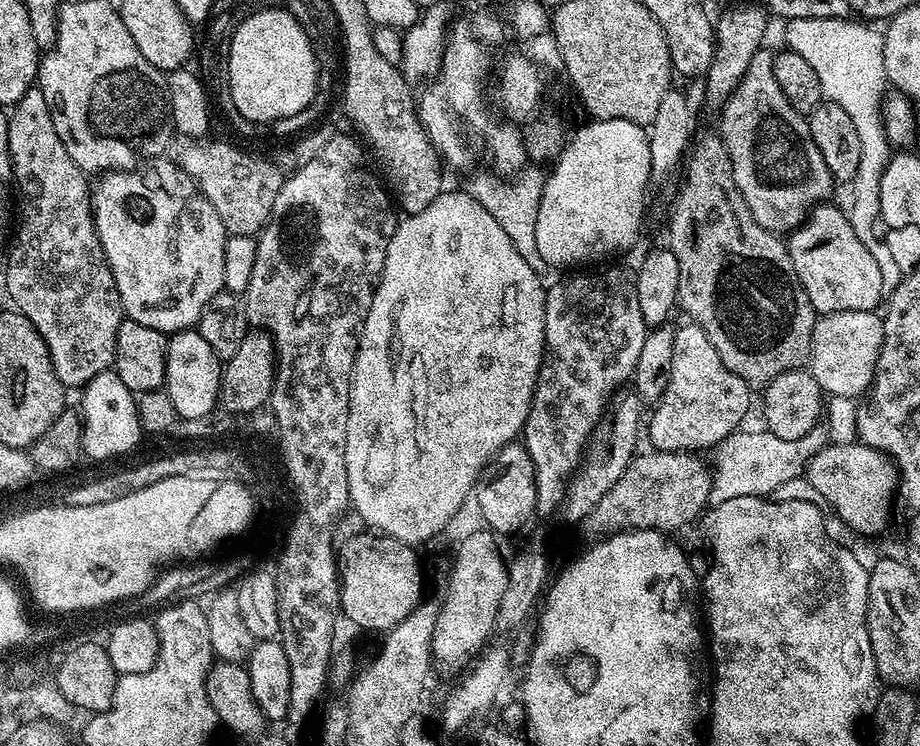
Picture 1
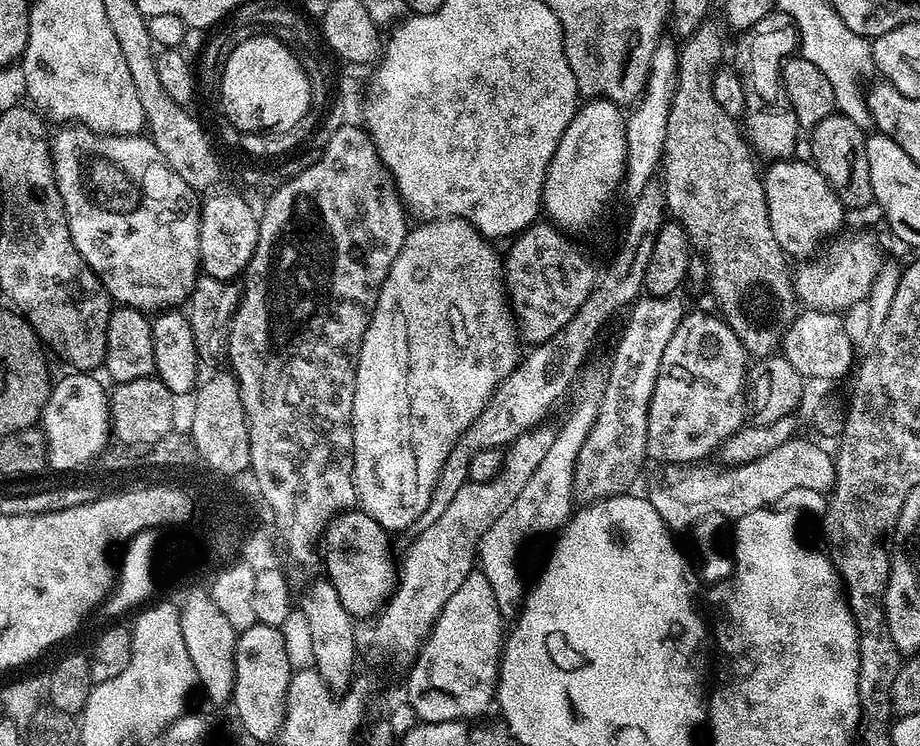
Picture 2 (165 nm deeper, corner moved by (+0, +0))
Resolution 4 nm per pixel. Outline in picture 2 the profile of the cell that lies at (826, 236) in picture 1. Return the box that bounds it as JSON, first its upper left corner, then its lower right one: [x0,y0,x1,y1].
[763,159,846,258]

